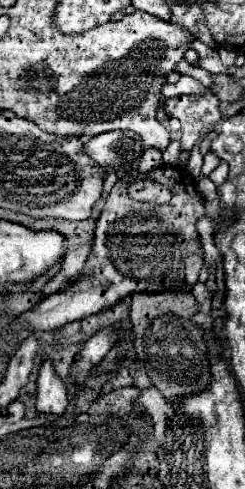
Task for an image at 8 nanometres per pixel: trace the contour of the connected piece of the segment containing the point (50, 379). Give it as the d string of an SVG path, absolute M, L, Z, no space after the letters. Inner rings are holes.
M50 361L42 363L36 381L36 409L40 413L64 413L68 403L68 393L64 383L54 373Z

